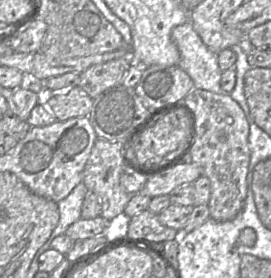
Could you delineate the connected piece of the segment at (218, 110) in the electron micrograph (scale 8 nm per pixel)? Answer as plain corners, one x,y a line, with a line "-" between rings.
194,88
191,92
189,92
186,95
184,100
181,100
181,101
191,112
192,123
193,123
192,144
190,146
189,153
187,155
185,163
190,161
198,165
202,169
203,175
210,180
211,194
210,194
209,201
207,203
209,212
210,212
210,218
217,222
225,222
225,221
233,220
242,210
244,201
246,198
246,193
247,193
246,178
247,178
248,166
250,162
250,149
248,145
249,125
244,115
244,112
241,109
241,107
238,105
238,103
234,101
229,94
218,94
218,93
210,92
207,90
203,90
203,89

